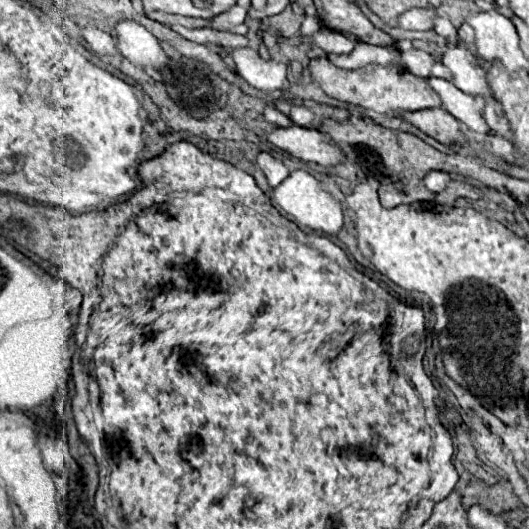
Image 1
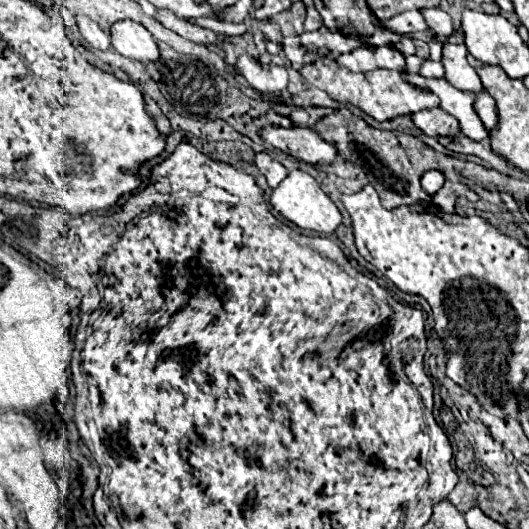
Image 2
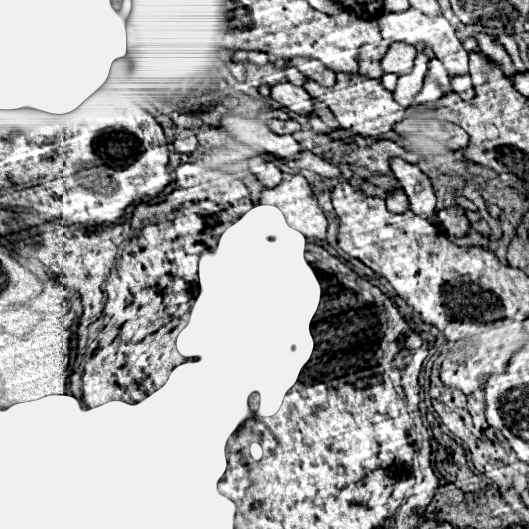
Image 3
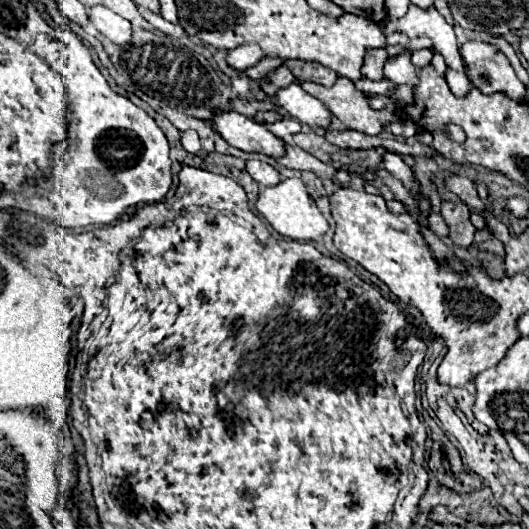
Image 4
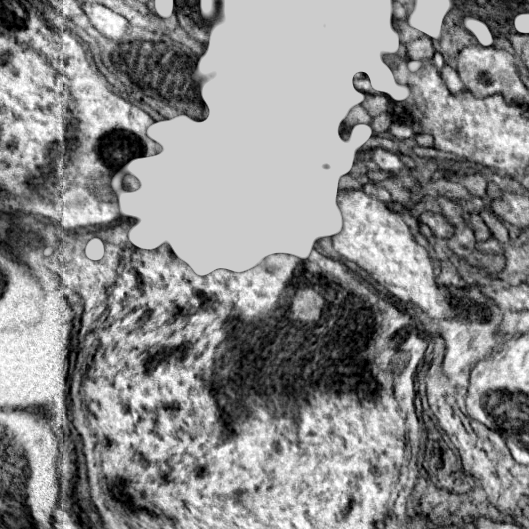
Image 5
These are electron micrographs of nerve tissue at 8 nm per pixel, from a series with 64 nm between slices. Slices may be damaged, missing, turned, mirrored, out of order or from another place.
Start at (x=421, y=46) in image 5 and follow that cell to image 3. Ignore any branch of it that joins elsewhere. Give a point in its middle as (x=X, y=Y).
(x=406, y=89)

